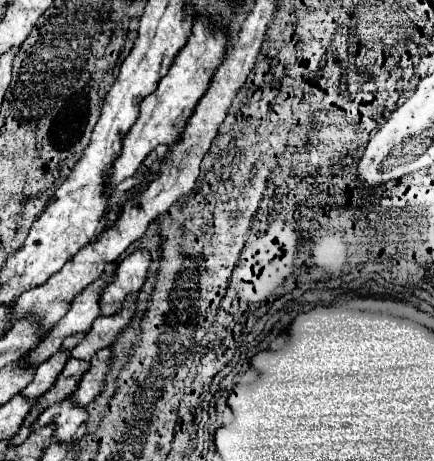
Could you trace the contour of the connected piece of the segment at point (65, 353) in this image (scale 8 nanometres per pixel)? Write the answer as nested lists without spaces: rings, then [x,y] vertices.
[[[78,334],[78,336],[70,336],[64,340],[64,346],[60,348],[60,352],[56,352],[54,356],[50,356],[50,360],[42,362],[38,366],[38,372],[34,376],[34,380],[24,388],[24,396],[42,396],[42,392],[50,390],[50,384],[54,384],[54,380],[58,378],[58,372],[62,372],[62,366],[66,366],[66,360],[70,358],[70,348],[76,346],[86,334]]]

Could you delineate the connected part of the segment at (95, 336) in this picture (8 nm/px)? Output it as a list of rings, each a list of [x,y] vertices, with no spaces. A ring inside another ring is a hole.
[[[138,292],[124,302],[122,312],[118,312],[114,316],[96,318],[90,334],[72,350],[72,356],[88,362],[100,348],[112,346],[116,342],[118,334],[130,326],[130,322],[136,314],[136,300],[138,300]]]

